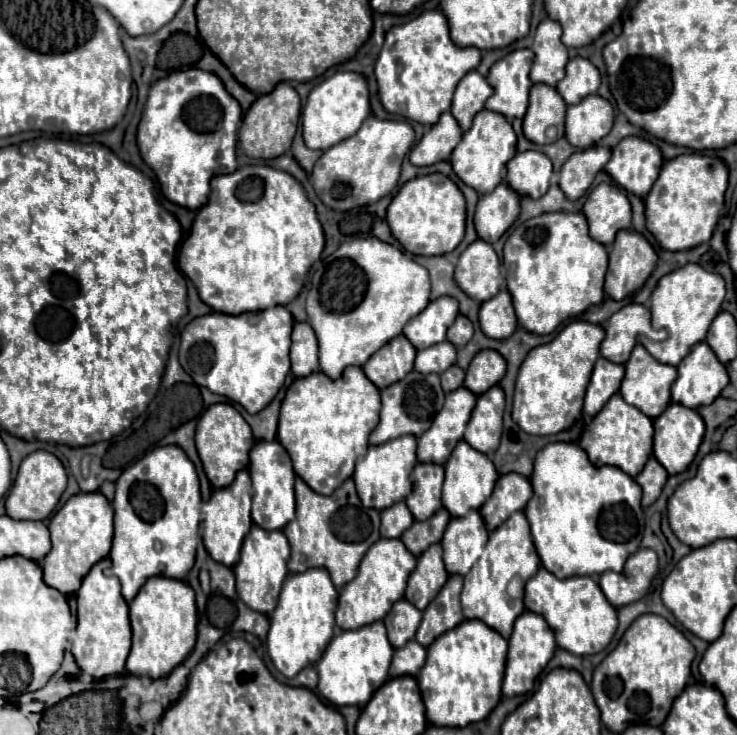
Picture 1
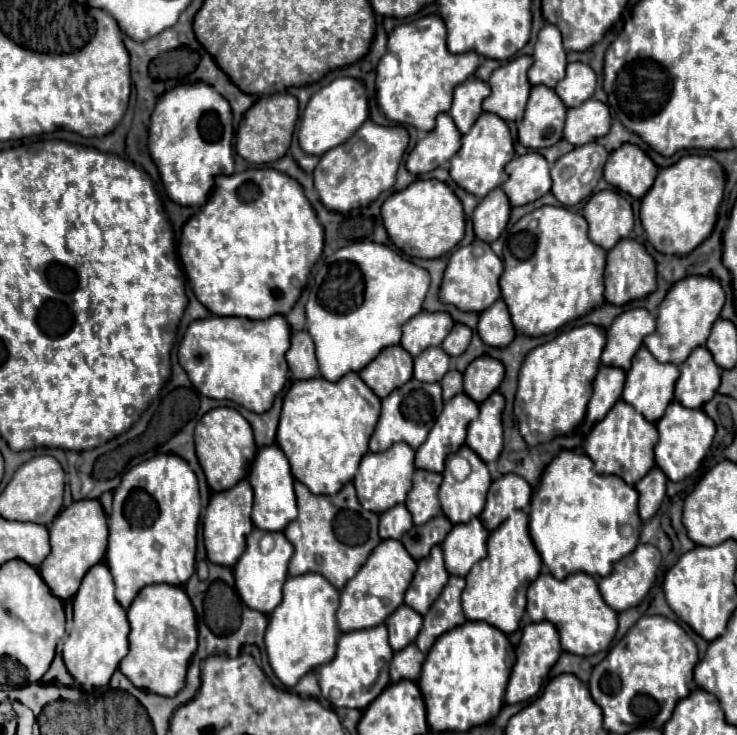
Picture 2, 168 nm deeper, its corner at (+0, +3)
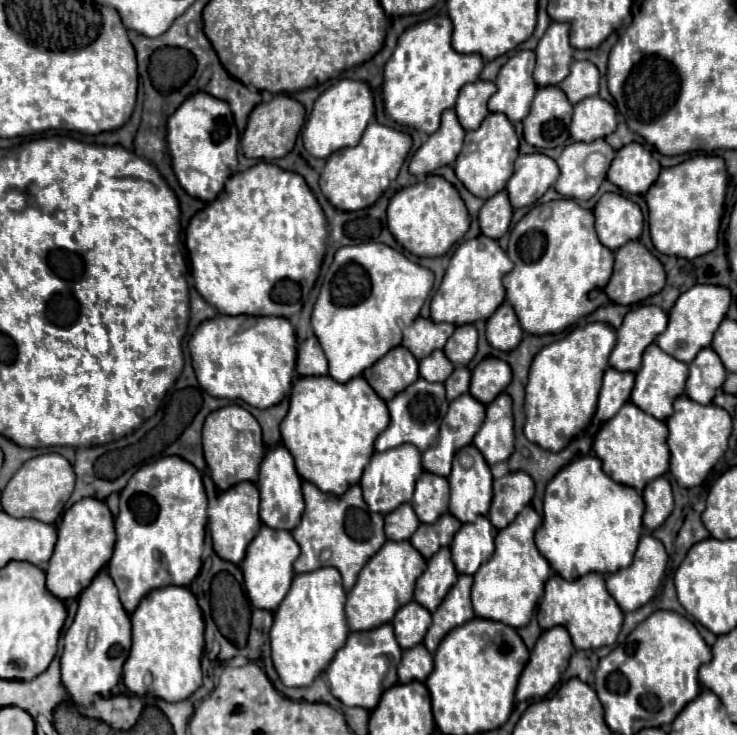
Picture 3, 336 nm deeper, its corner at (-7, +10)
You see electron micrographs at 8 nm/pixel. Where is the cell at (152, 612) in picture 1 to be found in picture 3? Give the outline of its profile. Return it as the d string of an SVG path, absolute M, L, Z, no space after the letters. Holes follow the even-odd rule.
M164 586L148 592L132 612L132 650L124 664L124 684L132 694L154 694L166 702L190 696L202 684L200 658L204 650L204 620L194 594L186 586Z

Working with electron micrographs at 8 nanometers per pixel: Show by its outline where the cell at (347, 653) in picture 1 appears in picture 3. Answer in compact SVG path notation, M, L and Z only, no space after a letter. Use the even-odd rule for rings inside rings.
M382 624L372 630L350 632L344 648L340 648L326 670L326 678L332 694L344 706L362 706L366 710L374 710L382 692L398 684L396 666L400 662L402 648L394 640L394 630L390 624Z

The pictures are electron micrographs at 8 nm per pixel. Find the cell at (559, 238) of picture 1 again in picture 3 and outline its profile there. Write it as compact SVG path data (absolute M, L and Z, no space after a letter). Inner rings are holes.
M560 198L548 204L536 204L512 230L508 242L508 256L514 262L514 270L504 276L506 302L514 304L518 320L524 332L530 334L556 334L570 328L578 318L588 316L596 308L608 304L604 292L614 266L614 254L596 236L594 214L574 200Z

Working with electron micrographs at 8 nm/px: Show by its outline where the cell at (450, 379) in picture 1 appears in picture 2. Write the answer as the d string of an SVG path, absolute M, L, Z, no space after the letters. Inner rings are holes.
M449 371L443 379L441 379L441 387L443 387L443 401L459 395L463 391L463 375L459 371Z

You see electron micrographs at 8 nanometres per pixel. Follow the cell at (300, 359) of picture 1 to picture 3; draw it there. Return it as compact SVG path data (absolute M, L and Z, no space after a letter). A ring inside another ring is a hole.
M310 336L298 344L296 370L302 376L324 376L328 374L328 362L316 336Z

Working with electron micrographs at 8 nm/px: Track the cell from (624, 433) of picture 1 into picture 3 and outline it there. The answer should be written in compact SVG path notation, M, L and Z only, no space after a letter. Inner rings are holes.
M626 402L620 412L610 418L598 432L594 440L594 454L602 460L602 468L612 480L630 484L642 492L642 488L654 480L654 476L668 472L670 452L666 452L666 424L642 412L638 406Z

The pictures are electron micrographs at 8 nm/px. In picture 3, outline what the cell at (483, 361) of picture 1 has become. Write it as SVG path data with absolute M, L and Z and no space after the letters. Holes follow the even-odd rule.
M486 356L474 370L472 370L472 382L470 382L470 394L476 400L482 400L482 404L490 404L494 396L506 390L510 384L512 372L510 366L494 356Z

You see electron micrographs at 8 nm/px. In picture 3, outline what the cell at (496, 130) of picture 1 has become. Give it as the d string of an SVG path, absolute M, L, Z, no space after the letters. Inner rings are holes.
M488 114L478 130L466 132L464 148L456 160L456 176L458 180L478 198L488 200L494 192L504 190L508 178L514 172L514 160L518 158L518 136L514 126L504 114Z

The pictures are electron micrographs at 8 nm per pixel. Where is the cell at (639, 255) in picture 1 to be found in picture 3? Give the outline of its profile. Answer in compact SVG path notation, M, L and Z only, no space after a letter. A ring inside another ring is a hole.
M640 240L626 242L622 248L618 248L614 252L614 256L616 256L614 274L606 286L606 294L612 302L630 306L630 304L636 304L640 300L646 300L648 296L652 296L664 288L664 284L666 284L664 268L662 268L660 260Z

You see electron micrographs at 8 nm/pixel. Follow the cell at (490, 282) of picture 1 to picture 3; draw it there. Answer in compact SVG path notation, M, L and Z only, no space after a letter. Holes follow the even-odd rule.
M480 234L478 238L462 242L456 248L446 268L444 280L432 298L430 318L438 322L450 322L456 326L490 318L494 314L494 308L498 308L498 304L502 304L506 296L506 290L502 286L502 276L512 268L514 268L512 260L506 256L506 252L498 246L494 238Z

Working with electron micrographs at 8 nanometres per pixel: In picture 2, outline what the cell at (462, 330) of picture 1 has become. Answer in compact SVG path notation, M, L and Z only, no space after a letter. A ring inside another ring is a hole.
M455 325L451 335L447 335L447 339L441 343L441 349L449 357L459 357L461 353L465 353L469 341L471 341L471 329L467 325Z

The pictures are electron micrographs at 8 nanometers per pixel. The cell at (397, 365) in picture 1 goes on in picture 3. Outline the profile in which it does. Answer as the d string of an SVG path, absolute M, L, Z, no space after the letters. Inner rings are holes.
M396 346L362 376L366 376L382 400L390 400L390 396L396 396L418 378L418 360L408 348Z

